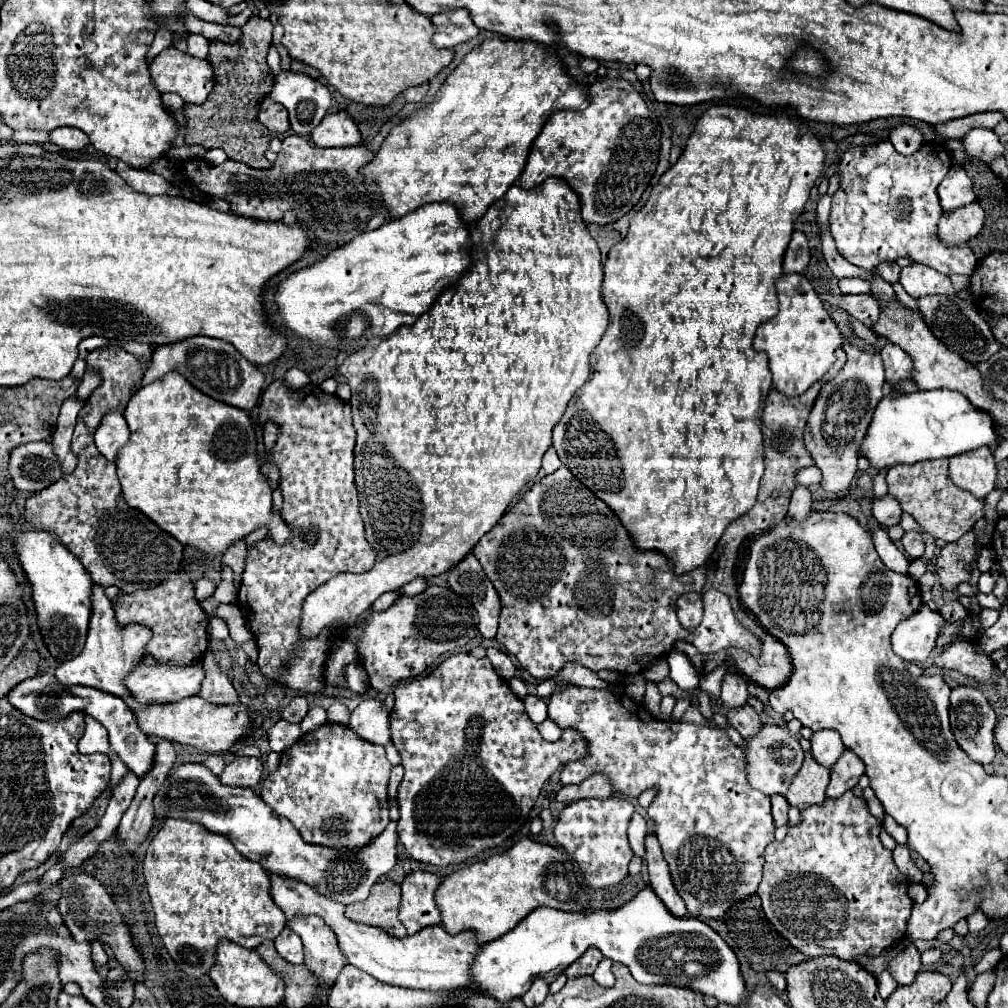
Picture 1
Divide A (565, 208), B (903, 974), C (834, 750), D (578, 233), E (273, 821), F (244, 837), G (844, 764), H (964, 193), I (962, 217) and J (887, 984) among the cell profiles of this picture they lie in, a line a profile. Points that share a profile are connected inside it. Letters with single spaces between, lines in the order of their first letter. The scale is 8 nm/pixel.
A D
B
C
E F
G
H
I
J

